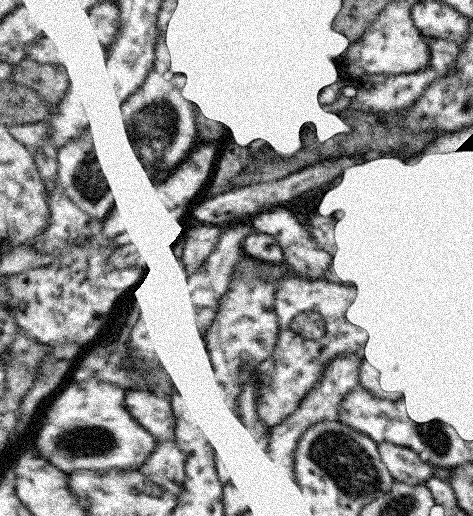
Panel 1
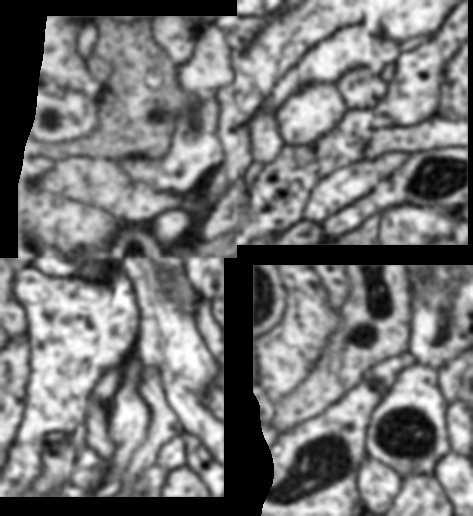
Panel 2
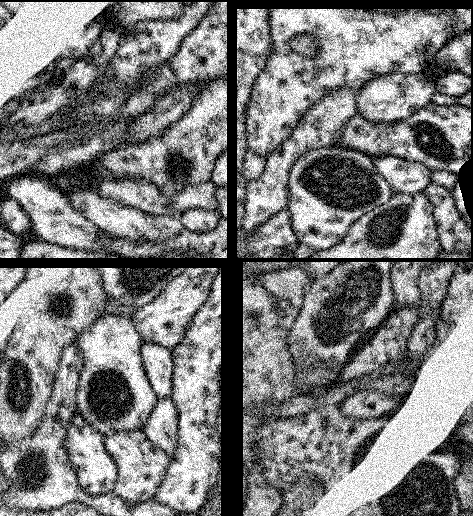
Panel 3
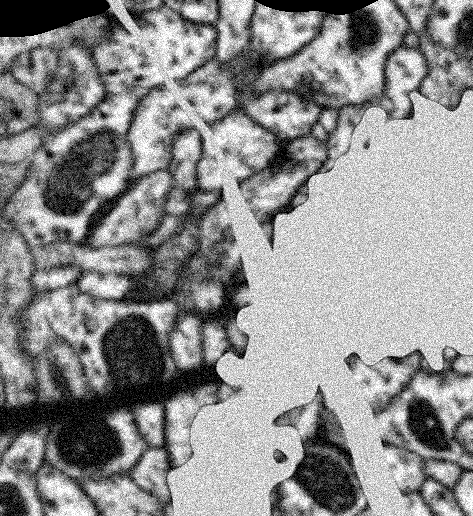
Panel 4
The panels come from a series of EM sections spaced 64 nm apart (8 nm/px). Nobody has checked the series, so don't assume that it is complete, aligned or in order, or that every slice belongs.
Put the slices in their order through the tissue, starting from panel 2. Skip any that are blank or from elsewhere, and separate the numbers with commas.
2, 4, 3, 1

